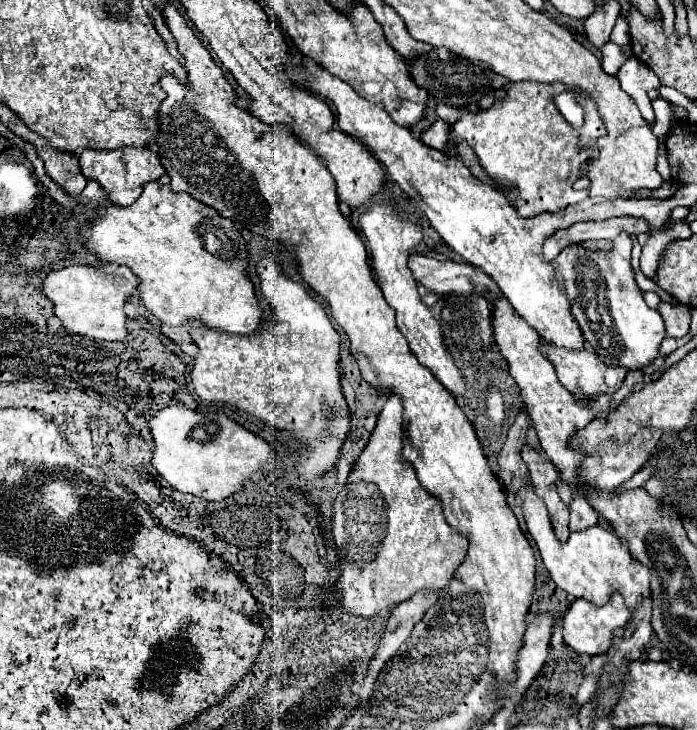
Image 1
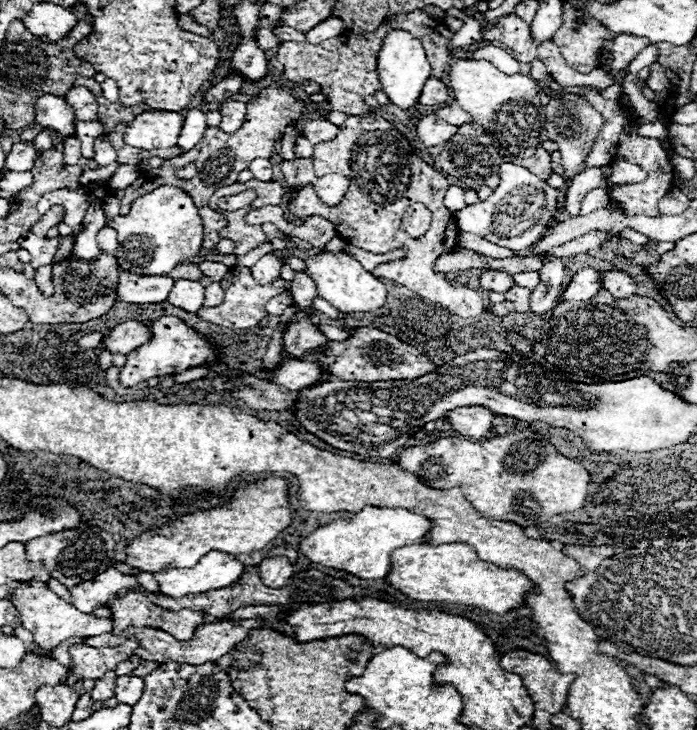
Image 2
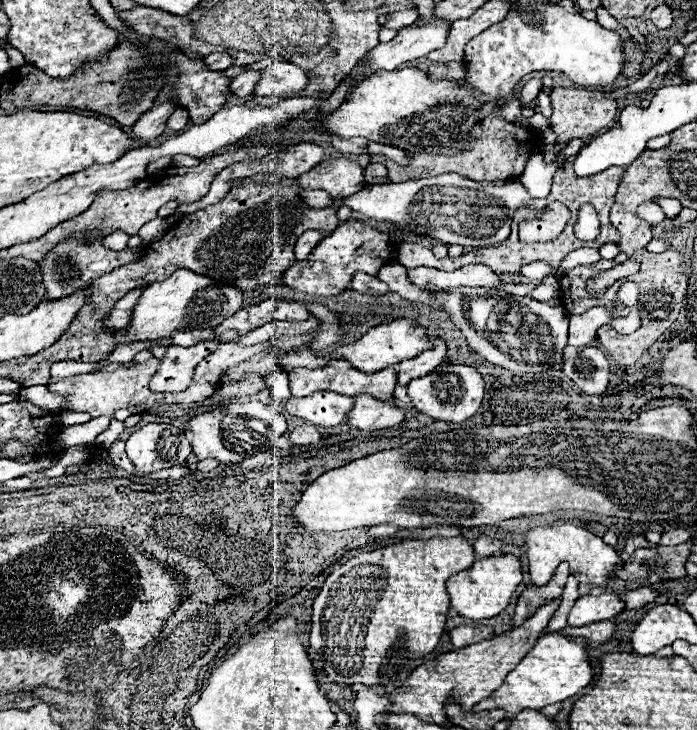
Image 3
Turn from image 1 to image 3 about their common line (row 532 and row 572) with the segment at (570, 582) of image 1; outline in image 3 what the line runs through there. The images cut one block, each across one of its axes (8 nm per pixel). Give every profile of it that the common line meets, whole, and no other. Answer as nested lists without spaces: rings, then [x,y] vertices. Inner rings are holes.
[[[554,524],[546,528],[534,528],[526,534],[526,556],[530,566],[530,578],[536,586],[546,586],[562,562],[570,564],[570,572],[578,582],[592,584],[594,588],[606,588],[608,580],[614,578],[614,572],[624,564],[622,556],[608,546],[602,538],[584,530],[576,524]]]

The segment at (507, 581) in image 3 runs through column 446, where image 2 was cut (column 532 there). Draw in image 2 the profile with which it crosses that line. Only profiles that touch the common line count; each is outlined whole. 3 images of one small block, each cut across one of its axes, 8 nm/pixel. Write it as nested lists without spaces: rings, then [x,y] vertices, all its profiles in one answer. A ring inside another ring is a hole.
[[[410,544],[392,552],[392,574],[386,582],[408,598],[422,602],[450,602],[476,606],[494,614],[506,614],[514,608],[522,608],[526,594],[534,584],[518,570],[496,568],[492,562],[478,558],[476,550],[468,544]]]

